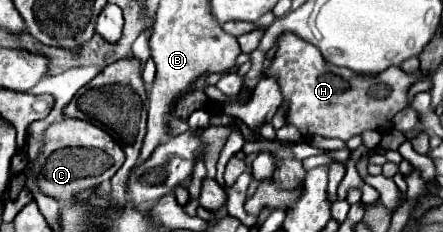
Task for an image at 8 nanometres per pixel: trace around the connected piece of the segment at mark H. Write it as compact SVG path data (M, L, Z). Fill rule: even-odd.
M283 33L277 39L277 53L271 67L265 71L277 73L283 99L289 101L287 121L295 125L303 137L337 137L347 141L361 135L367 129L387 131L393 127L393 117L409 105L407 93L413 83L417 83L423 73L405 73L399 67L389 67L379 75L363 75L337 67L323 59L321 51L311 43L303 41L295 33ZM381 81L381 97L379 97Z

